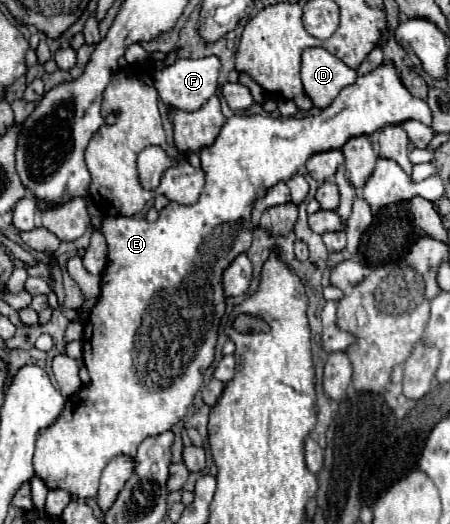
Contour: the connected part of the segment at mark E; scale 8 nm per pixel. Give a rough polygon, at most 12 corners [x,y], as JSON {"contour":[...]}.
{"contour":[[395,65],[303,119],[235,113],[195,205],[105,217],[89,383],[35,475],[95,497],[187,415],[253,203],[431,109]]}

